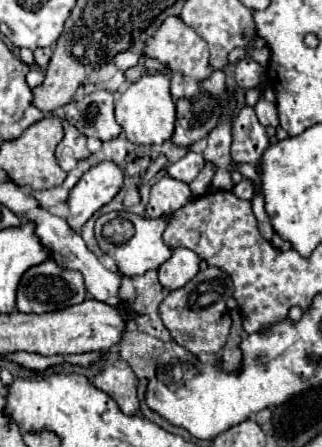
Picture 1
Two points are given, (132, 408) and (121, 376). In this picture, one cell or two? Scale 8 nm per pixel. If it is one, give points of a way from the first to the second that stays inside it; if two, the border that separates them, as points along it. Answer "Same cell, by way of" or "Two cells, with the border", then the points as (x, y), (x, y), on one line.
Same cell, by way of (131, 392)

